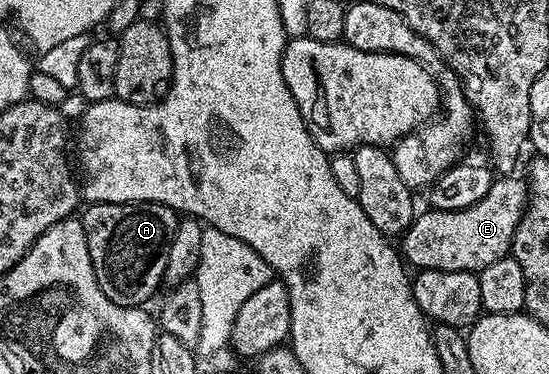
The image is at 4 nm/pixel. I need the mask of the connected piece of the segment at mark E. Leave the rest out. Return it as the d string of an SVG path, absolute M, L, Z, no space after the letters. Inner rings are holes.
M499 176L488 187L488 195L472 207L444 211L433 207L427 213L419 212L406 233L400 238L400 252L407 266L415 270L468 271L478 273L488 263L510 253L510 244L516 227L526 210L528 185L525 180Z

